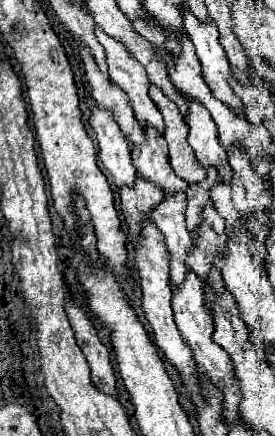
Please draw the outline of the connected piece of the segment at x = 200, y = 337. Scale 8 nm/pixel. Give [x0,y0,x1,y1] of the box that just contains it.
[173,270,239,418]

